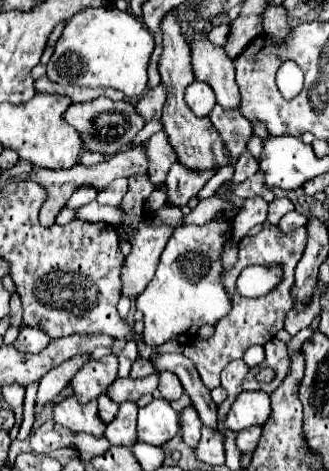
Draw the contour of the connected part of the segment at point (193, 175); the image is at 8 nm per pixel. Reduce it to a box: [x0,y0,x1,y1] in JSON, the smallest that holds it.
[167,162,213,206]

